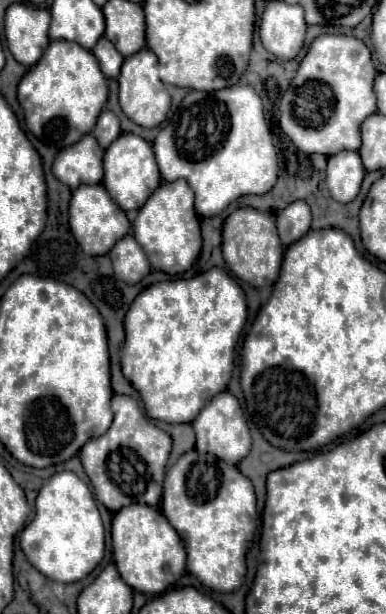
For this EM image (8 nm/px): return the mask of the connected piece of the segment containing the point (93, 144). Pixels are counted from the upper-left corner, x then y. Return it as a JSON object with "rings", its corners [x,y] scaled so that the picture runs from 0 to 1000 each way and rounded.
{"rings":[[[215,220],[189,239],[168,239],[137,262],[137,285],[179,308],[210,298],[262,298],[267,292],[267,249],[241,220]]]}

